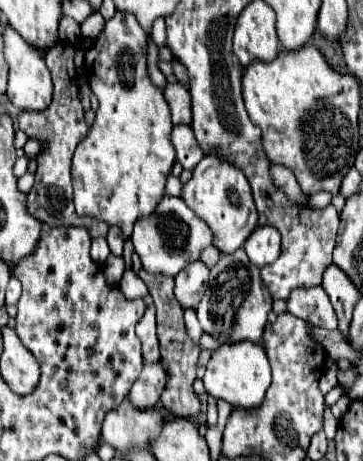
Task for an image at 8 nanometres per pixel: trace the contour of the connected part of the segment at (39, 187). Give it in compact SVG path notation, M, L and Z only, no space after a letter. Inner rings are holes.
M57 42L57 46L49 48L45 54L45 62L53 74L53 84L55 84L55 96L53 102L45 110L21 110L17 116L19 128L29 136L37 138L43 142L43 150L37 156L37 172L35 172L35 186L31 188L27 196L27 208L29 212L45 224L51 226L71 226L79 224L85 226L91 234L91 238L107 236L109 226L93 220L93 218L83 218L75 214L73 208L73 190L71 190L71 158L75 152L75 146L85 138L89 126L83 120L83 106L79 100L79 88L77 88L77 78L75 78L75 48L71 44Z

